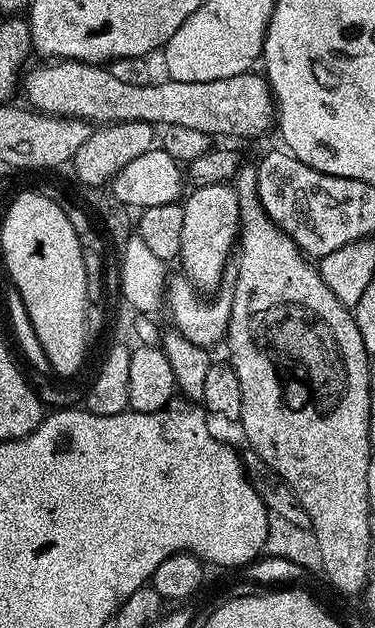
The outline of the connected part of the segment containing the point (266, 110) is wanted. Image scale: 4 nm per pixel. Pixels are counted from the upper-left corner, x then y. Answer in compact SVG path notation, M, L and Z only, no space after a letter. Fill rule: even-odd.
M59 59L40 64L44 65L27 70L22 93L28 96L27 104L31 108L51 113L53 117L76 117L89 123L145 121L154 127L194 127L194 131L202 131L213 139L218 136L260 137L271 125L273 128L277 120L268 78L256 71L230 75L230 79L210 79L206 83L163 79L151 85L135 85L114 79L111 68L103 64L87 65L85 61Z

